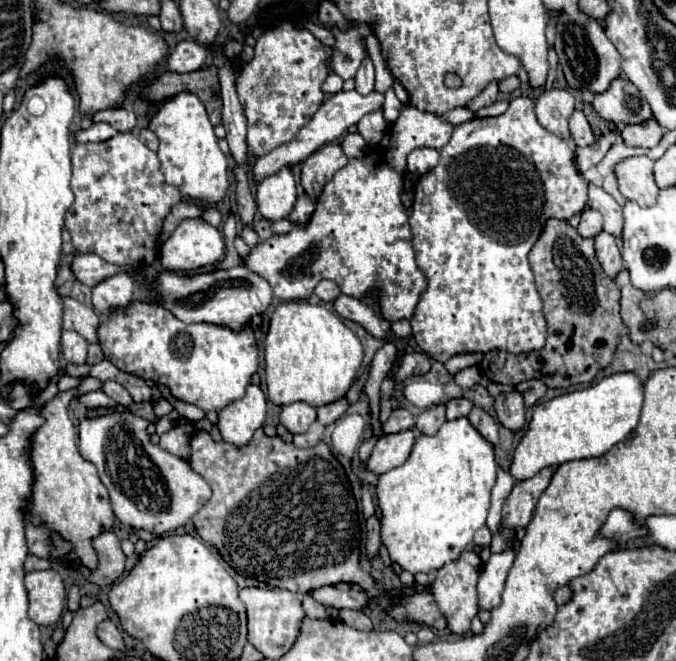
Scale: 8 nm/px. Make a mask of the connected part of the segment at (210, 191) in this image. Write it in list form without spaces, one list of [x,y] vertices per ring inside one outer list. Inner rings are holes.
[[[178,93],[168,99],[148,125],[160,139],[158,157],[166,183],[176,185],[184,197],[194,201],[216,203],[228,189],[230,159],[220,151],[214,127],[206,115],[202,101],[190,93]]]

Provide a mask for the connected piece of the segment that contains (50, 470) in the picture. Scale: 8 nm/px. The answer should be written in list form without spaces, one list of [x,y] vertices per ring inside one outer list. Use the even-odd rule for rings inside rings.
[[[86,377],[82,385],[72,391],[58,393],[48,405],[42,407],[42,415],[46,423],[34,433],[32,447],[32,463],[34,463],[34,495],[30,501],[30,519],[26,521],[26,541],[28,549],[36,557],[54,559],[56,563],[78,569],[86,567],[94,571],[98,567],[98,553],[92,541],[110,531],[114,525],[114,511],[110,503],[108,489],[98,477],[96,465],[86,461],[76,447],[76,429],[68,417],[68,403],[88,389],[100,389],[102,381]],[[58,533],[64,541],[72,543],[70,553],[56,559],[52,557],[52,535]]]

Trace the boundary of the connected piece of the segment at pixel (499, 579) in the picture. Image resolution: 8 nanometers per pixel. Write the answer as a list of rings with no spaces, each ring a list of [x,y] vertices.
[[[512,547],[504,553],[494,553],[490,561],[484,565],[482,575],[478,579],[478,607],[492,611],[500,605],[500,595],[504,589],[506,575],[514,563]]]

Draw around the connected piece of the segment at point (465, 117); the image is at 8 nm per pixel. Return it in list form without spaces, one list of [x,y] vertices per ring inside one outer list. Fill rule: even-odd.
[[[458,107],[458,109],[454,109],[454,111],[448,111],[448,113],[442,115],[442,117],[444,117],[444,119],[450,119],[450,123],[458,125],[458,123],[464,123],[464,121],[472,121],[476,115],[474,115],[474,111],[468,109],[468,107]]]

